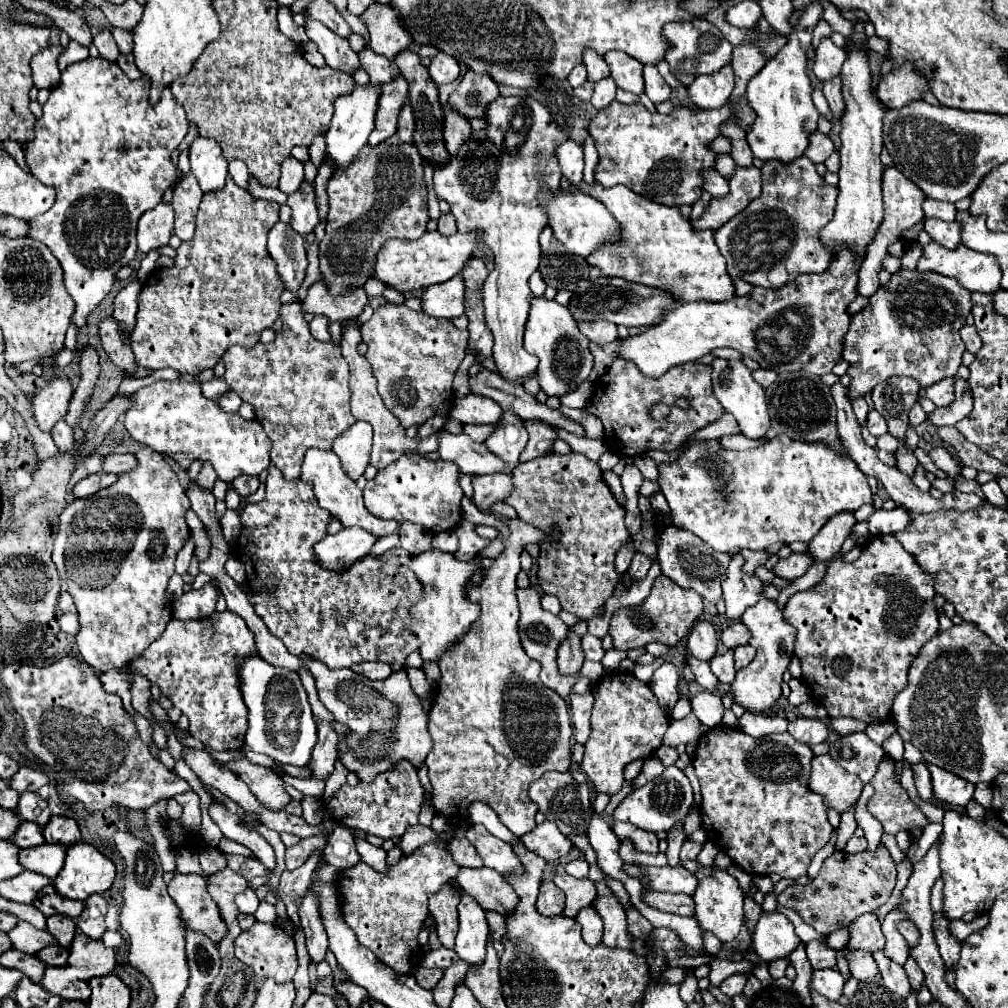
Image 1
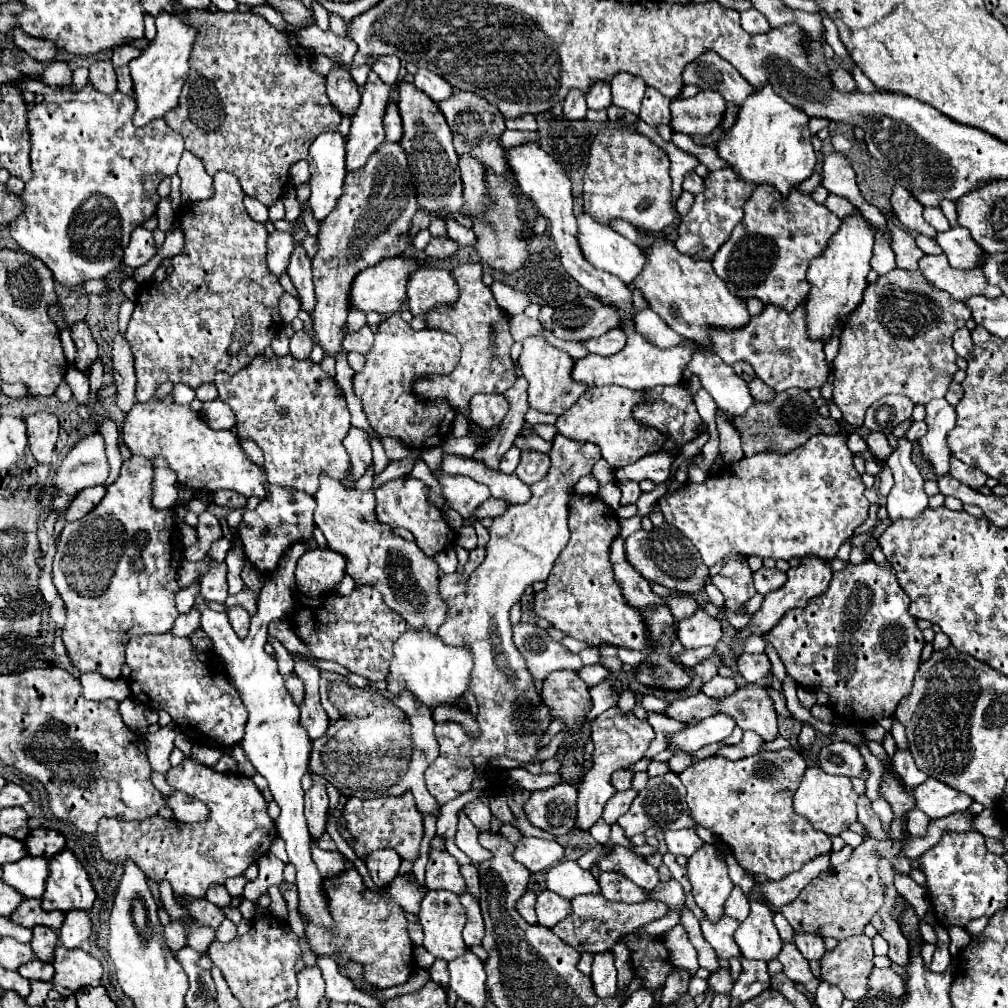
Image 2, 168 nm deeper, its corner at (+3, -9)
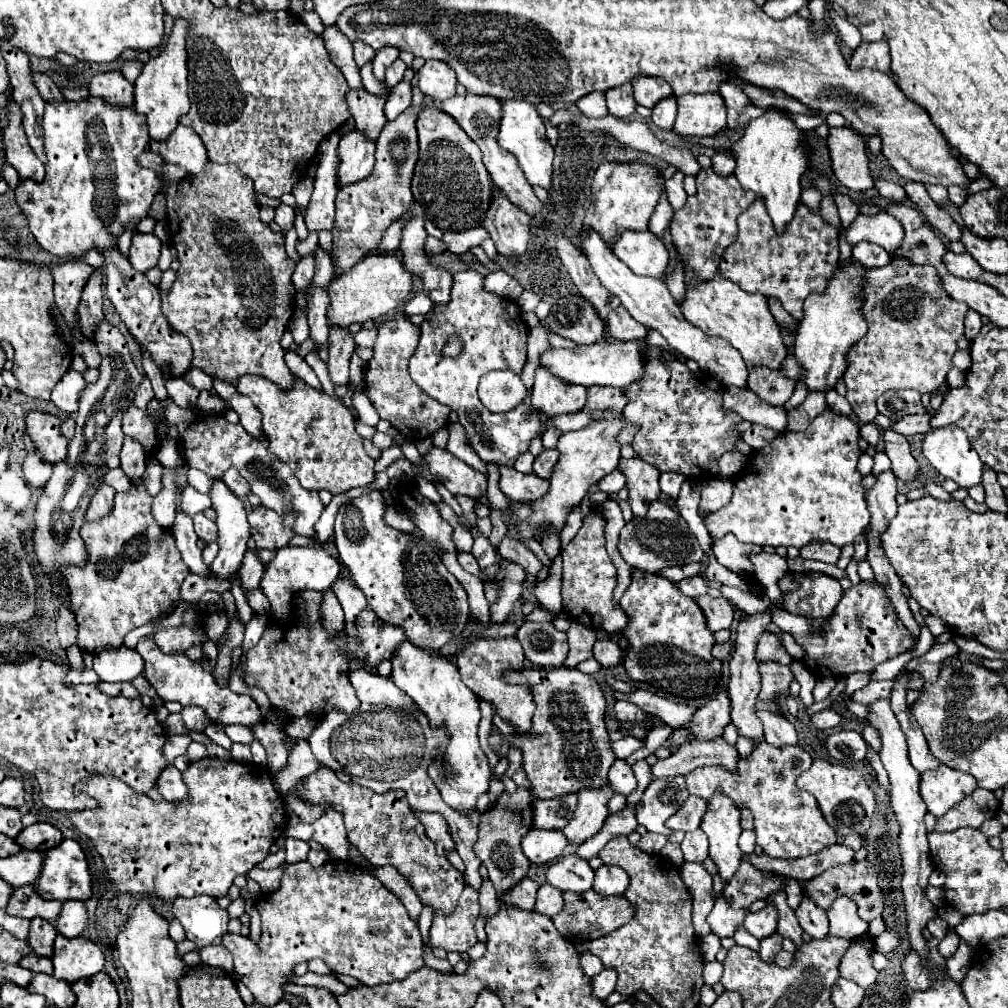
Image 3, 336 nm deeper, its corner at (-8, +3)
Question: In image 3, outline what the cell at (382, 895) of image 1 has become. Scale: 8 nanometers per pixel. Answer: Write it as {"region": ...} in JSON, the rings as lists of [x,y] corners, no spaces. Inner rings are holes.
{"region":[[[329,860],[325,862],[323,866],[319,868],[313,868],[309,862],[299,862],[299,864],[287,864],[285,862],[285,872],[283,872],[283,878],[281,878],[281,886],[279,890],[271,892],[271,894],[263,894],[259,896],[259,902],[257,902],[257,910],[261,914],[261,938],[259,942],[255,944],[249,936],[241,936],[241,934],[225,934],[223,936],[223,946],[231,952],[233,956],[233,964],[235,964],[235,972],[239,974],[239,980],[251,990],[251,994],[255,996],[255,1000],[261,1004],[261,1006],[273,1006],[277,1004],[281,998],[283,998],[283,988],[285,984],[290,983],[287,976],[293,974],[293,968],[299,964],[299,962],[309,962],[311,958],[321,958],[325,960],[325,964],[339,972],[339,974],[349,974],[357,980],[361,980],[363,984],[367,986],[377,986],[377,984],[383,984],[383,982],[393,982],[393,980],[403,980],[407,978],[411,972],[419,970],[423,966],[423,940],[421,940],[421,932],[417,928],[417,924],[407,916],[407,910],[403,906],[403,902],[391,892],[387,890],[375,876],[371,876],[369,872],[365,872],[361,866],[349,862],[349,860]]]}

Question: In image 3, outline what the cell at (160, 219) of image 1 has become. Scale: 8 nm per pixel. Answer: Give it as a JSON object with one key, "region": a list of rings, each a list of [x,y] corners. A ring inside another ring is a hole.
{"region":[[[143,232],[133,234],[129,262],[137,272],[153,268],[159,260],[159,252],[161,252],[161,240],[155,234],[143,234]]]}

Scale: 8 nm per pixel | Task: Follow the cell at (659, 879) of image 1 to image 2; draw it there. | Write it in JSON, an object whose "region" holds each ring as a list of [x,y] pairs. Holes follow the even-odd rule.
{"region":[[[602,872],[598,876],[598,884],[600,884],[600,894],[606,898],[606,900],[612,900],[612,902],[644,902],[648,900],[648,892],[638,888],[632,880],[628,880],[626,876],[622,874],[616,874],[616,872]]]}

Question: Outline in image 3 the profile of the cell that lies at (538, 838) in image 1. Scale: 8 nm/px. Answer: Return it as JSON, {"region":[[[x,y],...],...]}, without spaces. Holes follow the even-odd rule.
{"region":[[[531,828],[521,840],[523,854],[529,858],[529,862],[535,864],[547,864],[557,860],[565,852],[567,844],[569,842],[561,830],[541,830],[541,828]]]}

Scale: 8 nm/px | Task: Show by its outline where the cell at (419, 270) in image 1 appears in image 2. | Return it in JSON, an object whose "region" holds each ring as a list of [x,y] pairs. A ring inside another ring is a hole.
{"region":[[[388,258],[382,260],[380,264],[366,268],[364,272],[360,272],[360,276],[356,276],[356,280],[352,280],[352,288],[350,288],[350,308],[358,310],[358,312],[378,312],[378,314],[392,314],[396,312],[404,302],[406,302],[406,282],[410,272],[414,272],[420,264],[412,258]]]}

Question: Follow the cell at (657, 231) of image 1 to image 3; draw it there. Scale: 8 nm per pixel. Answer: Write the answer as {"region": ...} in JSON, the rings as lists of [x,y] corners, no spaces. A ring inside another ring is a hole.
{"region":[[[715,274],[715,278],[711,280],[699,284],[685,284],[685,298],[679,302],[679,308],[683,316],[687,316],[687,320],[701,328],[705,334],[719,336],[727,340],[733,348],[737,348],[749,368],[761,364],[779,370],[787,352],[779,336],[779,324],[771,316],[767,308],[767,298],[763,294],[739,290],[723,274]]]}

